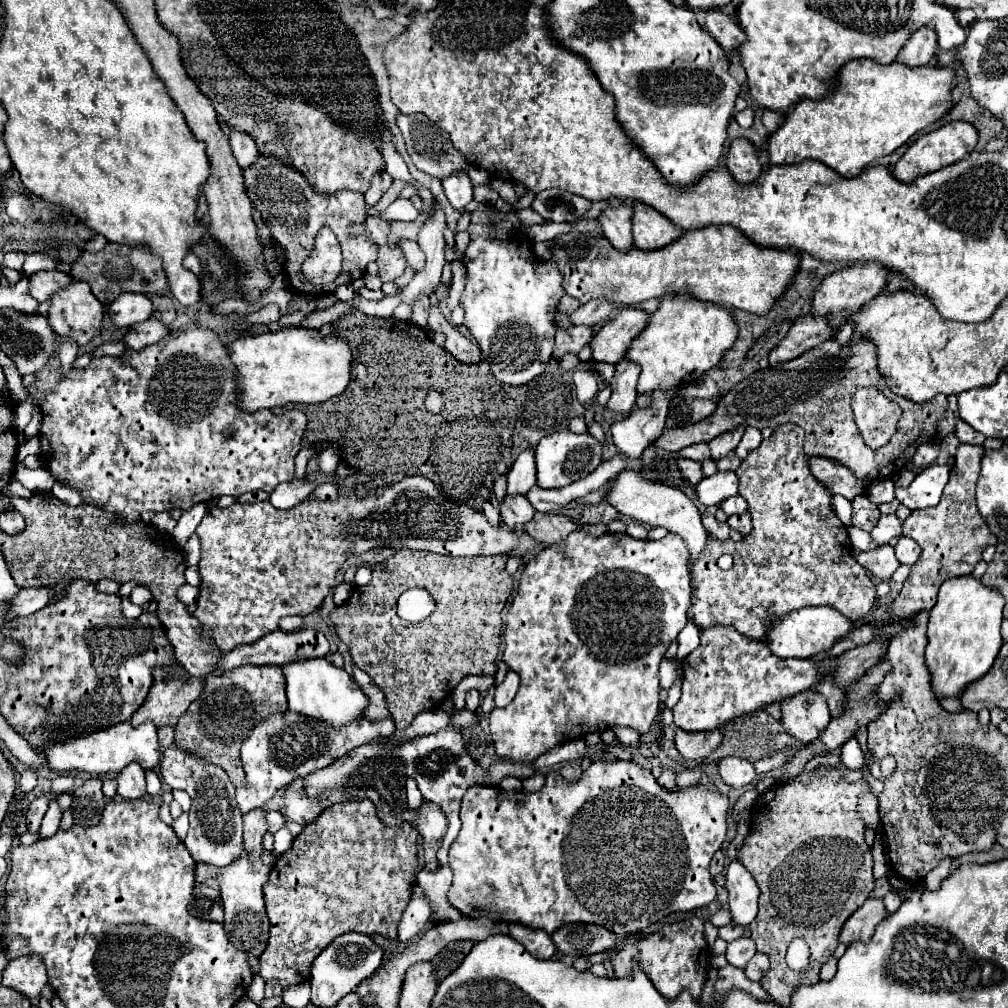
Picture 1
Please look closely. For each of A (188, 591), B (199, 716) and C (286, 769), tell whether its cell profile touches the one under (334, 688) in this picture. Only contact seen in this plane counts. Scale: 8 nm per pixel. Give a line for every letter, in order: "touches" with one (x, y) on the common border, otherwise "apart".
A: apart
B: touches (284, 689)
C: touches (322, 721)

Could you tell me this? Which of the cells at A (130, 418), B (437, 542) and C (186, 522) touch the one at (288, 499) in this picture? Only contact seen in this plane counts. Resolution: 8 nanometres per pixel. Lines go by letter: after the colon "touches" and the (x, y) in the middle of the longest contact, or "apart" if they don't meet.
A: touches (281, 484)
B: touches (285, 509)
C: apart

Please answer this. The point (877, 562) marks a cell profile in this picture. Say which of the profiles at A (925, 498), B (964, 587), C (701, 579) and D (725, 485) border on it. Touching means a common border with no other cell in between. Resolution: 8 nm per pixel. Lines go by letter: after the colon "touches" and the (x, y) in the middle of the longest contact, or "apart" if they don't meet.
A: apart
B: apart
C: touches (860, 565)
D: apart

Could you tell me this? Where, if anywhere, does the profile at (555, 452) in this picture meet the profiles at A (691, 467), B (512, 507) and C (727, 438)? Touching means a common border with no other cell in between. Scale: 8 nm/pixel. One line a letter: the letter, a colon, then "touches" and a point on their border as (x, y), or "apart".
A: apart
B: apart
C: apart

